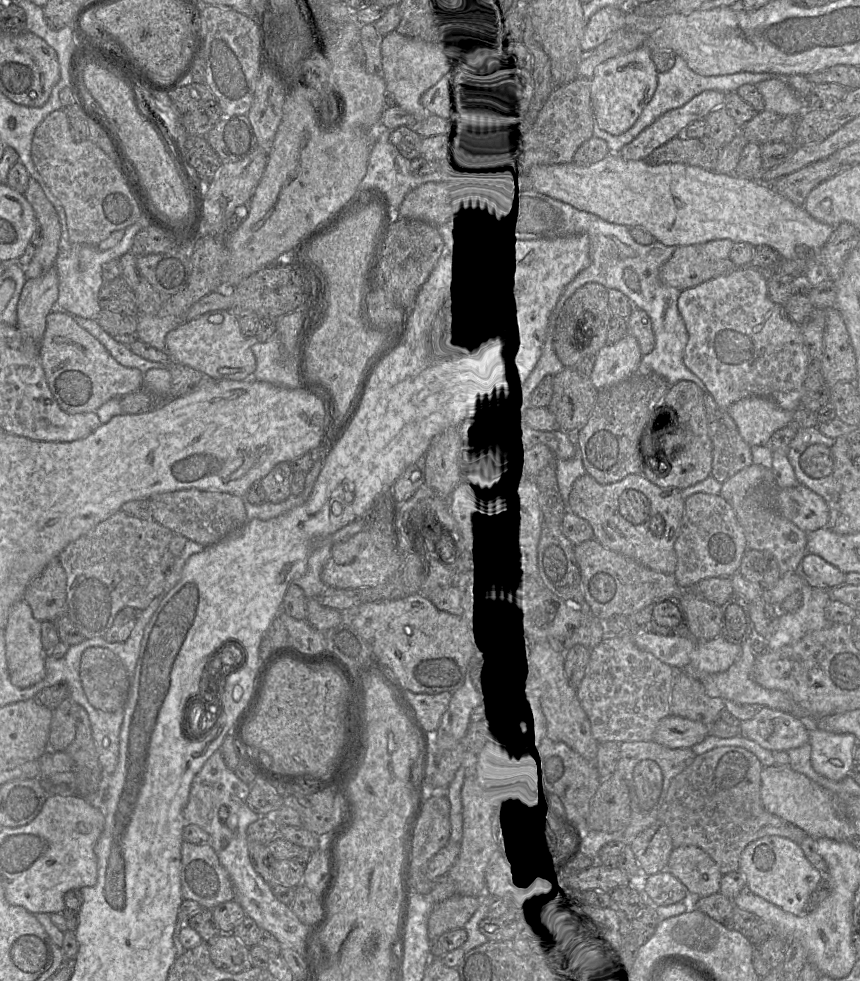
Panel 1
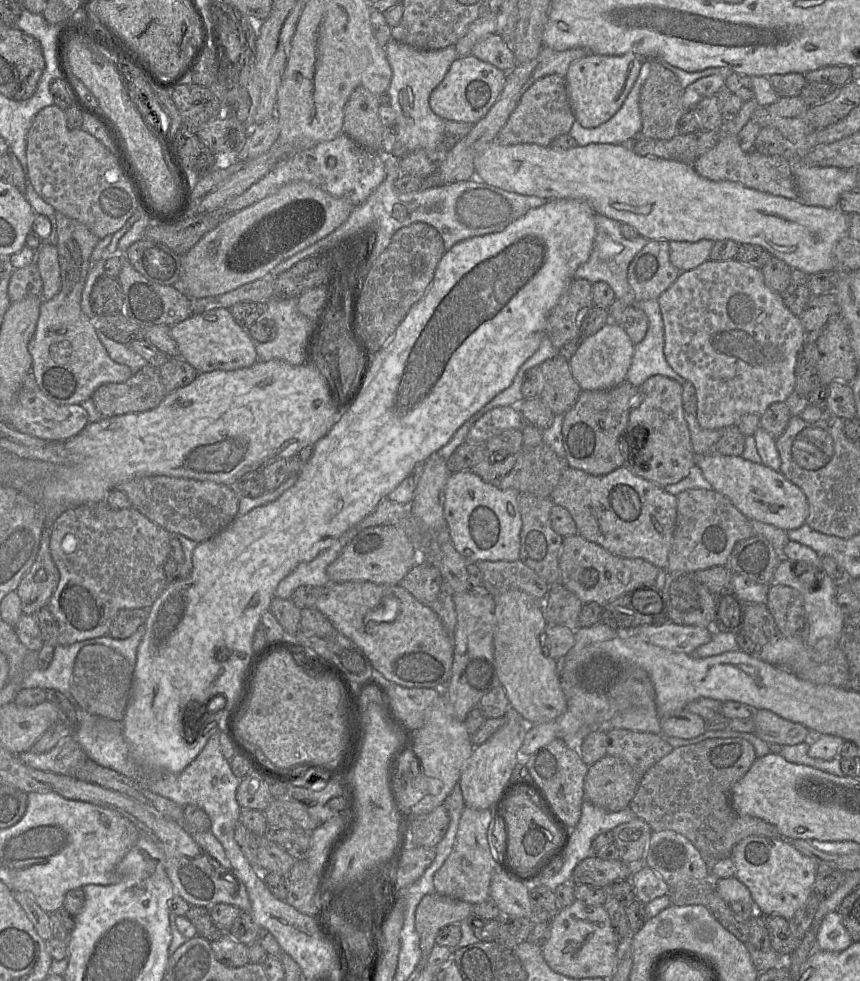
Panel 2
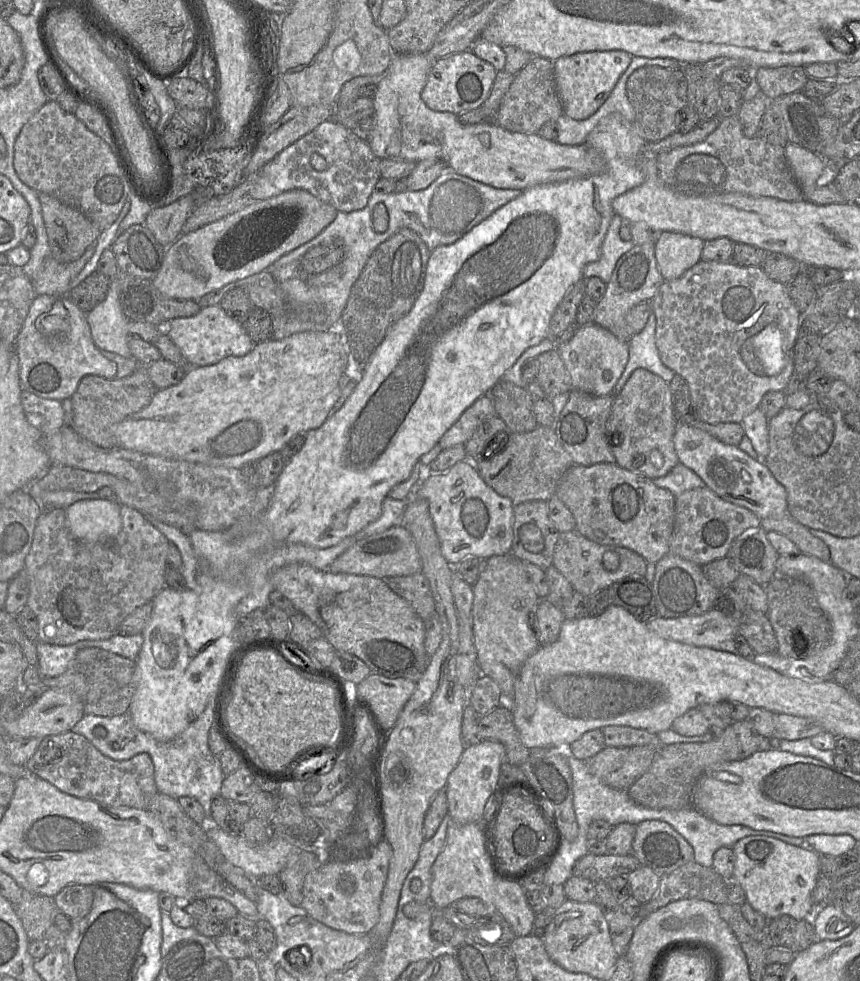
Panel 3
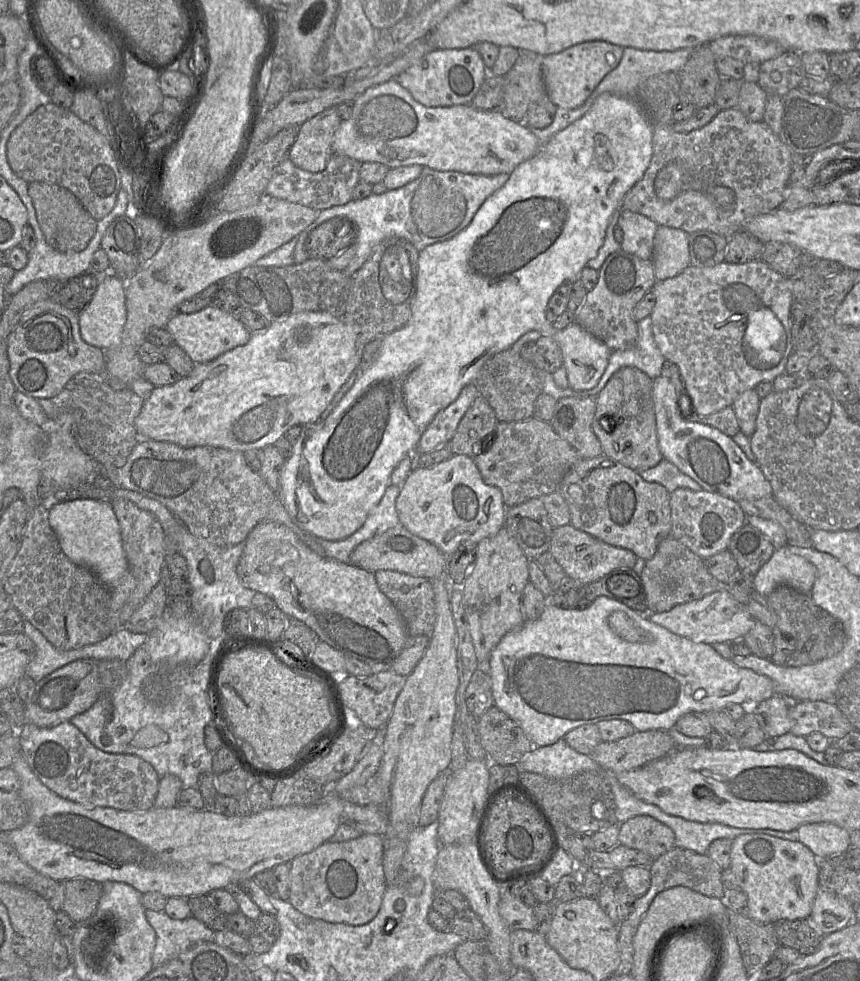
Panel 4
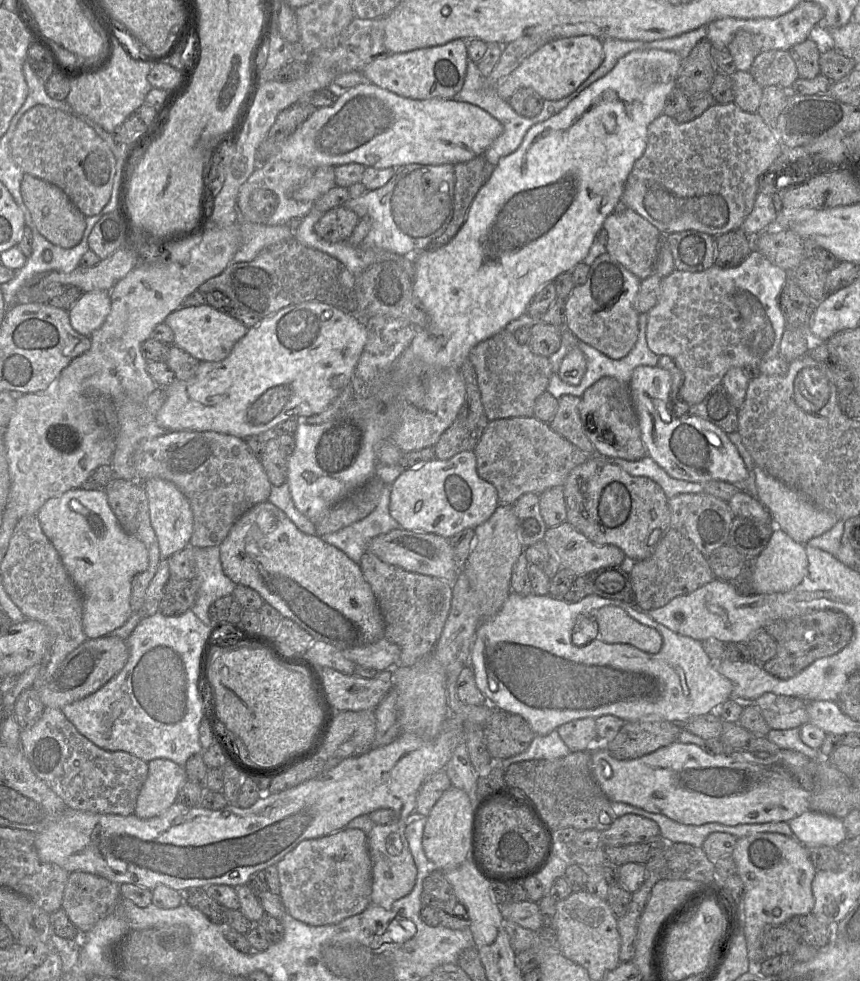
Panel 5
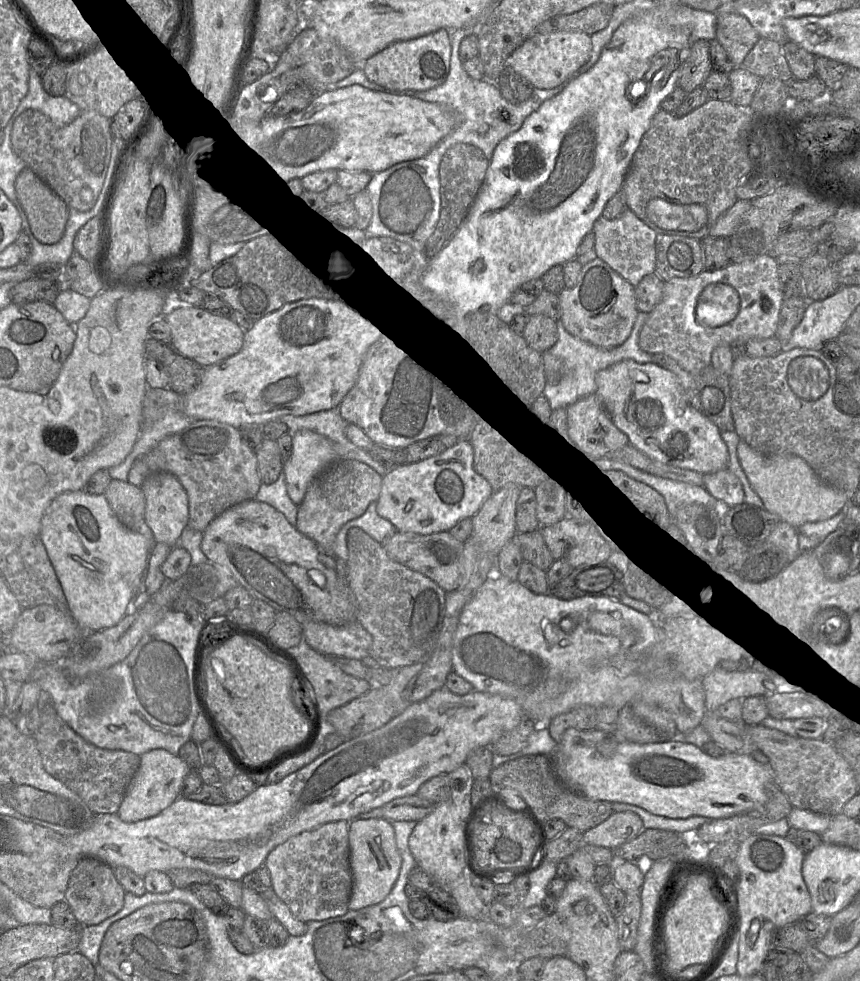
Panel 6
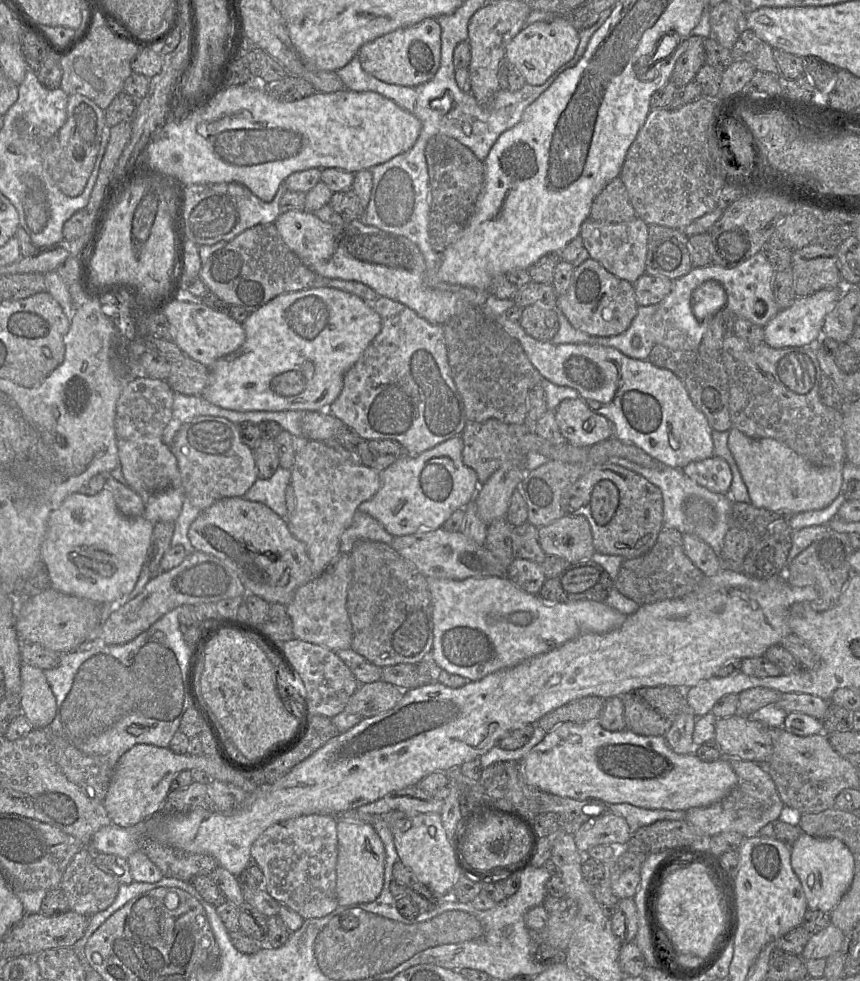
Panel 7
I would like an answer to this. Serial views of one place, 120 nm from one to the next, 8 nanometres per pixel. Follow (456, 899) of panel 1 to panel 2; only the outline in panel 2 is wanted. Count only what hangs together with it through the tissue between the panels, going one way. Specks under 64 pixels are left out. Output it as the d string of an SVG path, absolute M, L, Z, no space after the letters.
M438 893L425 895L415 911L415 928L423 957L428 957L438 932L445 926L460 924L472 914L472 905Z

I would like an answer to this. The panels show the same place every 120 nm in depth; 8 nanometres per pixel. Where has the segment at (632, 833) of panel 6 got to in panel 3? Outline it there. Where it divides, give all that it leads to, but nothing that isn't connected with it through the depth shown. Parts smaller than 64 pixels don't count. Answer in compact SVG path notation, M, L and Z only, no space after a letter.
M658 820L636 825L631 853L641 866L652 869L660 877L694 861L692 846L669 824Z

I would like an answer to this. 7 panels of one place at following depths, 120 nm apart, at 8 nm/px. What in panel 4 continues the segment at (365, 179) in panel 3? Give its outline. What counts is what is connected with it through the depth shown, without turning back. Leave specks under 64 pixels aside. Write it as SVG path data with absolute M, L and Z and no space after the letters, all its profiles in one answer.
M333 153L323 171L311 173L295 166L287 156L277 166L265 188L264 195L301 204L318 211L344 205L352 200L352 190L360 182L361 164L345 155Z

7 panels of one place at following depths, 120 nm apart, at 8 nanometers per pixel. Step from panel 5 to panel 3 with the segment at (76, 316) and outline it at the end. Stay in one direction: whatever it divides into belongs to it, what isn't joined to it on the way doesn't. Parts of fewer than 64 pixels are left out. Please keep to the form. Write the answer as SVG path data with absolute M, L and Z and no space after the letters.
M109 278L106 298L86 314L91 336L99 350L123 357L131 357L127 334L128 318L120 302L120 286L116 278Z

